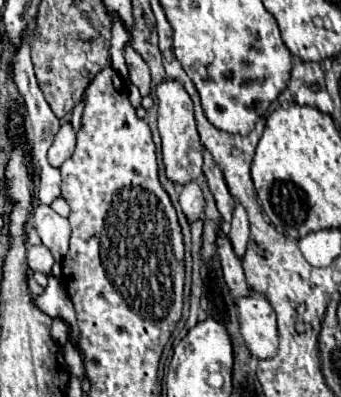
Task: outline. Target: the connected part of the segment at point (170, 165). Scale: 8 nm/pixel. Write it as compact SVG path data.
M167 79L159 83L157 87L157 99L159 99L159 117L157 117L157 129L161 135L163 143L163 165L165 165L165 175L169 181L175 185L185 185L189 181L195 181L201 175L203 167L203 145L199 141L199 133L195 127L195 117L193 117L193 101L183 89L179 81Z

